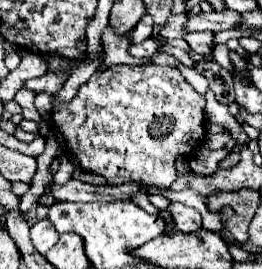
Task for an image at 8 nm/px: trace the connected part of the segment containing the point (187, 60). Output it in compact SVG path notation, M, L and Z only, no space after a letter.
M160 45L158 48L158 52L166 52L173 55L176 59L178 59L180 62L182 62L189 68L193 68L195 64L194 61L190 58L190 56L178 47L173 47L170 45Z

